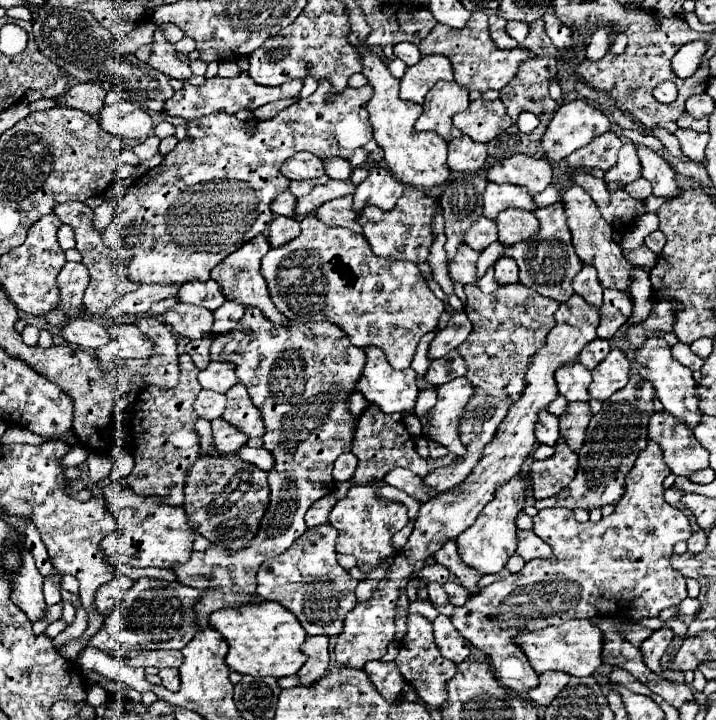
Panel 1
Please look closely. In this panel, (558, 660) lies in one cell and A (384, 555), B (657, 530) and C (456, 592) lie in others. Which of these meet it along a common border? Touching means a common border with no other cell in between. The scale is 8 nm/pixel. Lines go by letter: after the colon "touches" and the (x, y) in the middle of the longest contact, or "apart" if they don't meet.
A: apart
B: touches (539, 629)
C: apart

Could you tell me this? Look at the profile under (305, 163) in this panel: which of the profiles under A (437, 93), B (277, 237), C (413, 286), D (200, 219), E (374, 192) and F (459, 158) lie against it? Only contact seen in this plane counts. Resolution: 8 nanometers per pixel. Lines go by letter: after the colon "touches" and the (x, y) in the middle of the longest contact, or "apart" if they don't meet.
A: apart
B: apart
C: apart
D: touches (293, 155)
E: apart
F: apart

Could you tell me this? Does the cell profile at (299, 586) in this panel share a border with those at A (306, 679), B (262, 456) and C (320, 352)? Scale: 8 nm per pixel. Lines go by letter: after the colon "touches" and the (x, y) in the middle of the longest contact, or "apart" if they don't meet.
A: touches (319, 634)
B: apart
C: touches (275, 557)

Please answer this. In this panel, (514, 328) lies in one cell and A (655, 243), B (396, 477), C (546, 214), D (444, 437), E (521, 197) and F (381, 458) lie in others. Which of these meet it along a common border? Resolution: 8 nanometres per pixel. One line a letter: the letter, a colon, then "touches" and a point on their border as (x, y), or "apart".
A: apart
B: touches (429, 486)
C: touches (539, 293)
D: touches (461, 415)
E: apart
F: touches (440, 466)

